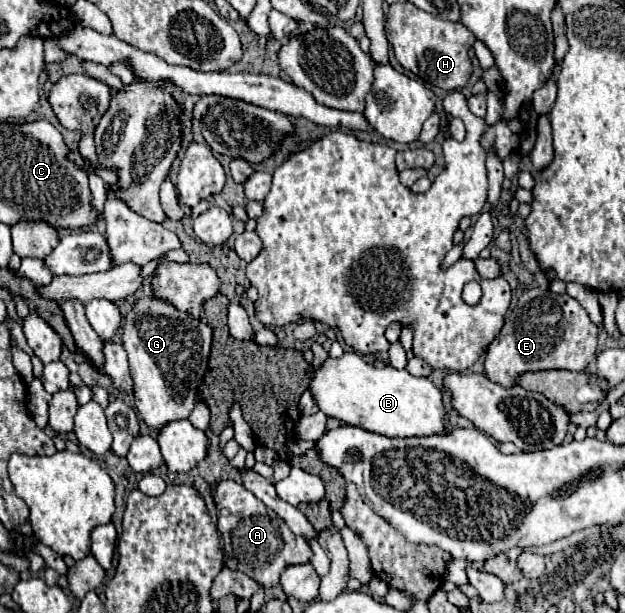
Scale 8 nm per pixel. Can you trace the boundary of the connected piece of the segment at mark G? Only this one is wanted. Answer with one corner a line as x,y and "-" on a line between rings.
152,295
142,297
138,303
132,305
130,313
124,317
124,349
128,353
132,377
134,377
134,399
136,409
142,417
142,421
158,431
170,421
186,419
192,409
196,407
196,393
200,387
200,381
204,379
204,369
208,369
208,355
210,355
210,343
212,343
212,329
208,323
198,321
190,317
188,313
178,311
174,305
162,299
154,299

